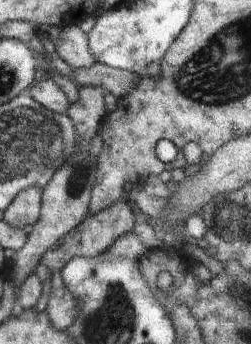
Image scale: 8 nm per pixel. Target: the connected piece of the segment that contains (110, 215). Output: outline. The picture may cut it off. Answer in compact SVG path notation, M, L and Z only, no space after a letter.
M127 200L116 201L108 209L99 211L98 213L90 214L81 226L74 227L68 234L65 235L64 243L58 249L47 250L44 258L41 260L51 272L61 271L74 256L82 255L86 258L101 257L102 253L114 243L115 239L131 233L135 225L135 213L138 213L134 207L128 205Z

